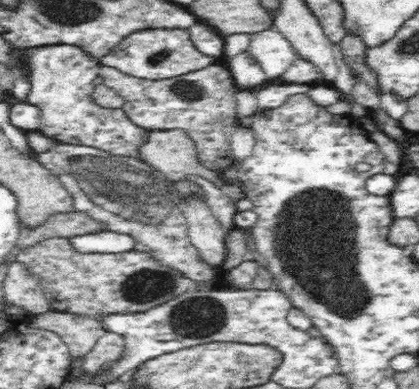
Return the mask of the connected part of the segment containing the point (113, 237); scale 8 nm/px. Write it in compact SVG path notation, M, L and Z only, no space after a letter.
M110 230L78 236L72 239L72 242L78 252L86 254L120 254L137 249L136 239L133 236Z

